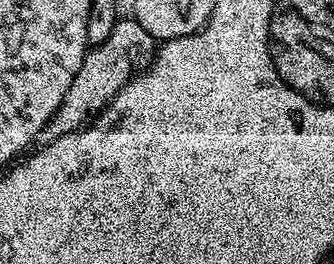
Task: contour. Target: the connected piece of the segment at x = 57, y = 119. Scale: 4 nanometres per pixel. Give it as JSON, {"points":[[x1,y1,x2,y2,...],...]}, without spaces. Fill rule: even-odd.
{"points":[[135,18,128,19,118,19,115,30,111,30,107,42,92,45,86,51,83,66,79,66,79,74,75,74,75,82,71,82,71,90,66,94,65,100,59,106,57,113,49,119,47,126,41,132,40,139,42,141,48,142,55,138,63,138,63,134,80,132,93,117,98,116,109,105,111,98,115,98,115,94,119,94,122,86,154,55,155,41,153,36,147,34,147,30,143,30,143,26,139,26,139,22]]}

